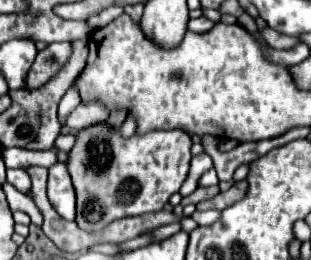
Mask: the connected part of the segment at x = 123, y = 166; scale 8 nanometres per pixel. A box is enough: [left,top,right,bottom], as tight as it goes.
[68,124,192,232]

